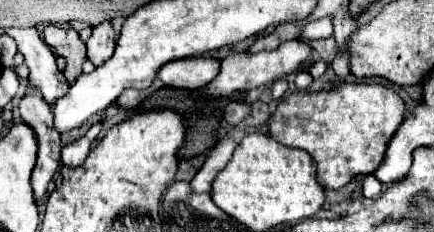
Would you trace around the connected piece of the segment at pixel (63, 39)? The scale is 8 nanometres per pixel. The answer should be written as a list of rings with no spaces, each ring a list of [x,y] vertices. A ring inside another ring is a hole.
[[[47,24],[43,30],[45,42],[51,46],[57,56],[65,58],[67,68],[65,68],[65,78],[67,82],[75,82],[75,78],[81,74],[81,64],[87,60],[85,54],[85,42],[81,40],[79,32],[75,28],[61,28],[55,24]]]

